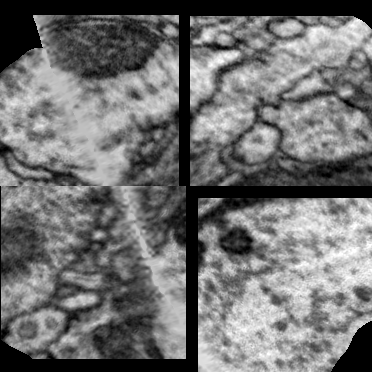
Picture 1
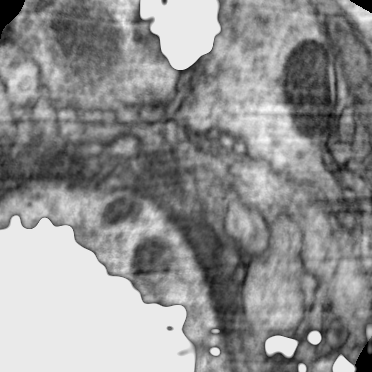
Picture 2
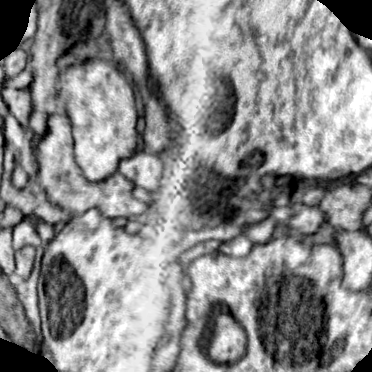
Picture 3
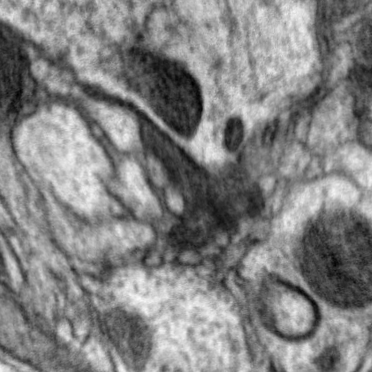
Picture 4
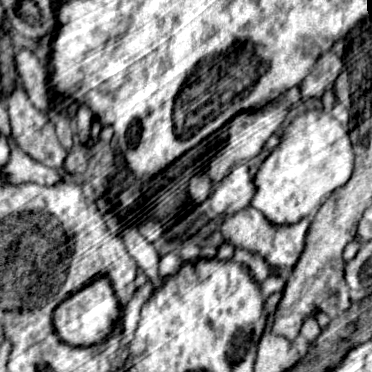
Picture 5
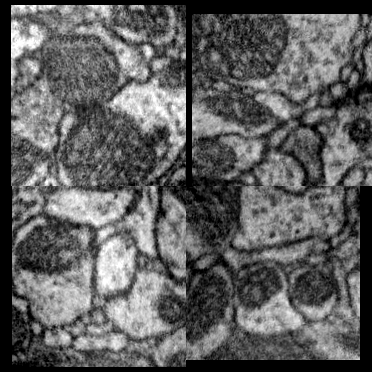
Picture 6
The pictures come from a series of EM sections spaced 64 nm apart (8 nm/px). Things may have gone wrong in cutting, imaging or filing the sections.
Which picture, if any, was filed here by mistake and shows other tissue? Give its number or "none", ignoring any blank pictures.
6

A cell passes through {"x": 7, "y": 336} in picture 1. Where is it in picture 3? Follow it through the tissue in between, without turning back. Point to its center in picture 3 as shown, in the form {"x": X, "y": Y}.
{"x": 359, "y": 262}

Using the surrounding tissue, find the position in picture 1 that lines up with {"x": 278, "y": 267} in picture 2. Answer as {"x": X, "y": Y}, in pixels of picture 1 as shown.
{"x": 288, "y": 118}

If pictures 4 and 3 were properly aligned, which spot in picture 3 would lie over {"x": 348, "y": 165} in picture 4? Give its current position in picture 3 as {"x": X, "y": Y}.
{"x": 345, "y": 240}

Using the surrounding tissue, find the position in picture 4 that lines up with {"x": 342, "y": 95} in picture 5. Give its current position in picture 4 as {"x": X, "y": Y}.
{"x": 28, "y": 93}

